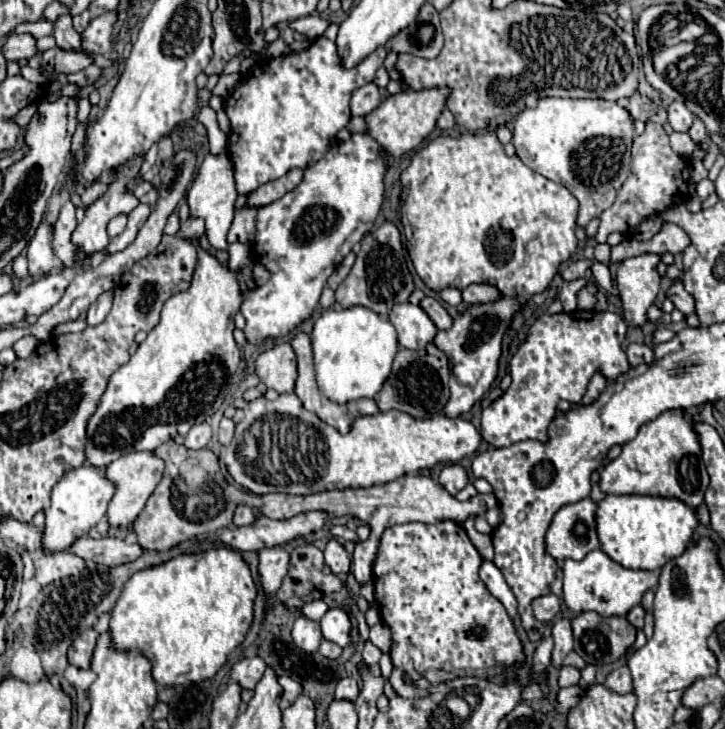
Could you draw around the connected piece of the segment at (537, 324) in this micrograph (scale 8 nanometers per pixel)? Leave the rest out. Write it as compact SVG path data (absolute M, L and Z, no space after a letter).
M572 311L538 317L528 331L526 341L510 359L512 385L482 411L482 437L494 447L510 447L524 439L546 439L546 429L556 415L560 399L580 403L588 381L594 373L602 373L608 381L616 381L630 369L622 351L626 323L610 311Z

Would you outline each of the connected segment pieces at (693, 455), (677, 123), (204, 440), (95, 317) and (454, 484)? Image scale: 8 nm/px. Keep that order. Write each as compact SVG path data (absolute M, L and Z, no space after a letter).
M666 411L640 427L638 435L622 447L622 453L600 471L600 489L606 495L652 495L670 497L698 509L708 489L708 473L702 461L698 437L682 411Z
M674 101L668 105L668 123L672 125L674 131L688 131L692 121L694 121L694 115L686 109L684 103Z
M200 423L200 425L194 425L188 435L186 435L186 447L188 449L204 449L212 439L212 429L208 423Z
M104 291L88 309L86 313L86 323L88 325L98 325L104 321L104 317L108 315L110 307L112 307L112 297L114 297L114 291Z
M448 465L442 469L440 477L438 477L438 483L450 493L450 495L456 495L460 489L466 487L468 483L468 475L464 471L462 465Z

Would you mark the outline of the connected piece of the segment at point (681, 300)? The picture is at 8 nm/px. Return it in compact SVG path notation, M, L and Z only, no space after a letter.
M682 283L672 285L670 291L668 291L668 297L672 299L674 307L676 307L678 311L682 311L684 315L692 315L692 313L694 313L694 297L682 287Z

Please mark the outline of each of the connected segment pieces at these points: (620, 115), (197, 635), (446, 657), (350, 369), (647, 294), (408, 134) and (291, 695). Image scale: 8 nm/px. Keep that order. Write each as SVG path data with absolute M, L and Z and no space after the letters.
M544 97L534 109L524 109L514 119L516 155L536 173L566 185L580 201L578 227L600 217L630 173L630 147L634 125L630 113L606 99L560 99Z
M230 547L210 549L198 555L178 555L158 567L134 573L122 589L110 617L110 643L120 651L144 653L152 659L152 677L158 685L190 685L216 675L228 655L244 641L254 619L256 585L246 561Z
M440 521L436 525L426 523L402 523L388 527L382 533L380 547L374 561L374 593L380 609L382 621L392 631L392 673L390 683L394 691L404 699L426 697L428 689L418 689L404 681L404 675L422 675L430 681L430 685L438 685L444 679L440 671L458 671L470 667L510 667L524 663L524 649L516 635L514 625L502 603L486 589L482 579L478 577L478 567L482 563L480 553L468 539L462 525L454 521Z
M350 307L350 309L330 309L318 317L312 331L312 349L314 349L314 367L316 367L316 381L320 391L334 403L348 403L354 399L374 399L382 389L384 381L390 375L394 355L398 351L396 329L388 319L382 319L378 313L366 307Z
M644 253L620 263L616 273L616 287L622 301L622 315L630 327L642 327L648 317L646 311L654 303L660 289L660 275L656 265L660 255Z
M426 89L426 91L400 91L396 95L390 95L386 101L382 101L372 113L364 117L368 135L374 137L386 153L392 157L400 157L412 149L416 149L436 127L436 119L440 117L448 89Z
M280 677L278 681L280 681L280 685L284 687L284 695L282 695L282 701L280 701L280 709L286 709L286 707L290 707L290 705L296 701L296 697L302 693L302 685L300 685L298 681L290 679L290 677Z

